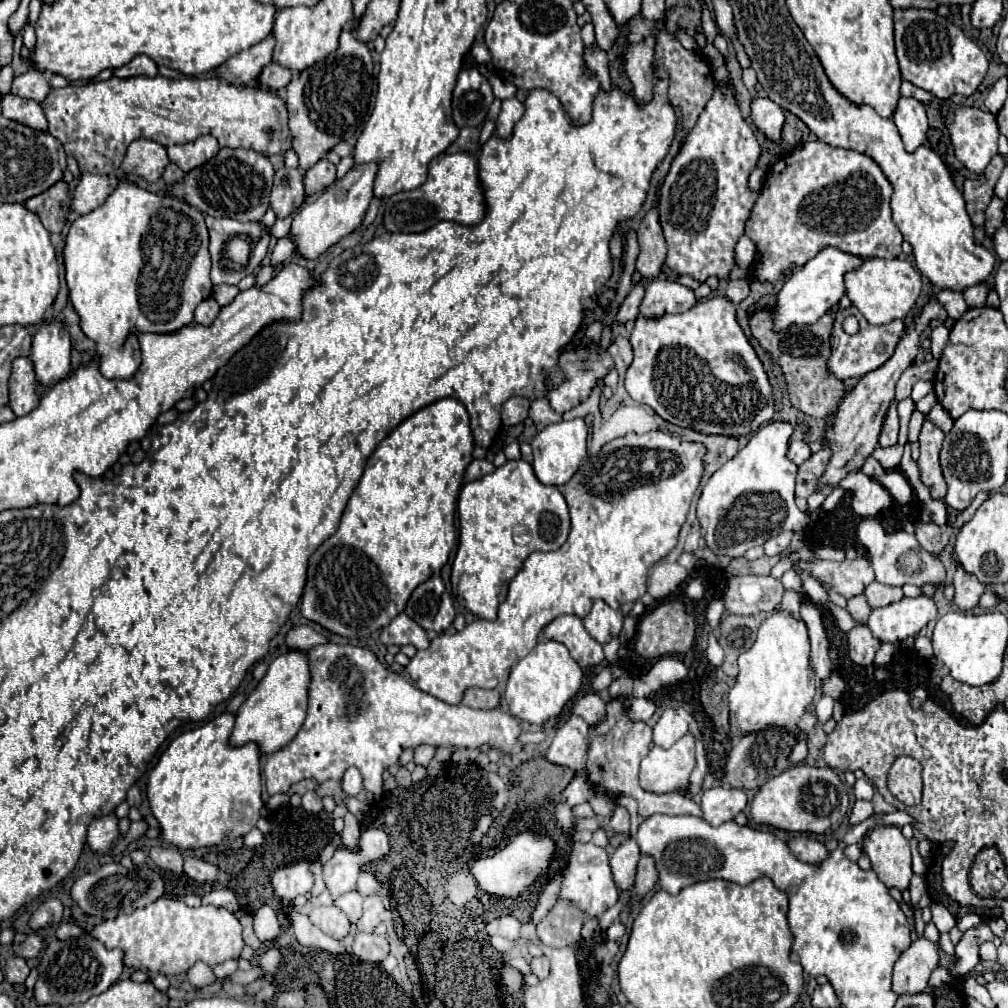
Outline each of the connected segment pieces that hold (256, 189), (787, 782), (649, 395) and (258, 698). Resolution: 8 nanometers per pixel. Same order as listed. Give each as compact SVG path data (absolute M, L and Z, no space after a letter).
M222 148L212 160L186 174L184 184L168 186L170 192L206 216L228 216L240 222L256 222L270 208L274 166L266 154L246 148Z
M796 764L782 774L770 778L754 796L750 804L752 820L782 828L786 832L834 832L842 824L848 810L848 790L832 768L814 768L808 764Z
M708 298L706 302L698 302L694 308L682 314L664 314L660 318L638 316L630 334L630 344L634 348L634 360L626 372L626 390L636 402L652 406L664 420L684 428L694 428L704 434L726 434L740 438L754 434L762 424L772 420L774 394L768 376L736 322L736 310L732 302L726 298Z
M288 650L286 654L278 656L270 664L266 676L260 680L256 690L240 706L230 742L234 746L240 746L254 740L264 754L276 752L276 748L288 744L288 740L292 740L292 736L296 736L298 728L304 724L310 680L312 674L310 674L310 662L306 650Z

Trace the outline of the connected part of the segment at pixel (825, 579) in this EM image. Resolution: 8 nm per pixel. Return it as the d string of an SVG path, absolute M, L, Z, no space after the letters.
M858 556L856 560L844 560L844 562L794 560L792 564L798 566L802 574L814 576L828 590L834 590L844 598L860 596L866 590L866 586L874 582L872 566L864 556Z

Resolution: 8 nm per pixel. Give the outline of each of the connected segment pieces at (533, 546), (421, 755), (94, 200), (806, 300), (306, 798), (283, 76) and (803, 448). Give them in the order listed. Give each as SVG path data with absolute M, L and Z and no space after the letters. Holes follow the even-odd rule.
M510 460L492 474L466 482L458 498L458 518L460 542L452 564L452 590L460 606L486 620L496 620L498 604L526 556L536 550L558 550L570 532L570 514L562 492L556 486L542 484L524 460ZM514 524L524 524L530 530L532 540L526 546L514 544Z
M420 746L420 748L416 748L416 756L414 756L416 764L428 766L428 764L430 764L430 760L434 758L434 752L436 752L436 748L434 748L434 746Z
M84 174L80 178L74 194L72 194L70 208L76 214L88 214L88 212L92 212L100 204L104 204L104 200L112 192L112 188L116 188L116 184L118 184L118 180L114 176Z
M824 248L818 256L808 260L800 270L796 270L782 286L776 296L776 306L772 308L774 314L774 332L782 332L792 324L814 324L818 322L838 300L844 296L844 272L858 268L864 258L848 256L838 248Z
M314 790L306 792L306 794L302 796L302 808L304 808L306 812L320 812L320 810L322 810L322 800L320 800L320 796L318 796Z
M272 62L272 64L268 64L268 66L264 68L264 72L258 76L258 82L260 82L260 84L266 84L266 86L270 86L270 88L274 88L274 90L282 90L282 88L286 88L286 86L290 84L292 76L294 76L294 72L292 72L290 68L282 66L282 64L278 64L278 62Z
M790 442L790 450L788 450L788 458L794 462L794 464L802 464L806 462L808 458L812 456L810 452L810 446L806 442Z

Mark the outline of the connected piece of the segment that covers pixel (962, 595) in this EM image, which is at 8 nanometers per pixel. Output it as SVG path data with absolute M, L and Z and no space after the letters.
M960 564L956 566L956 572L954 572L954 588L956 588L956 596L954 596L954 604L962 610L970 610L978 604L978 598L982 596L984 592L984 584L968 574Z

